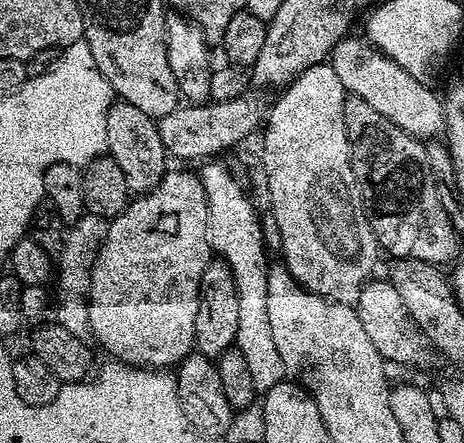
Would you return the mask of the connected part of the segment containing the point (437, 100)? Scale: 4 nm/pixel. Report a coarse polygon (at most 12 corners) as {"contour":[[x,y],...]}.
{"contour":[[345,37],[330,62],[349,96],[407,135],[443,136],[444,104],[375,49]]}

